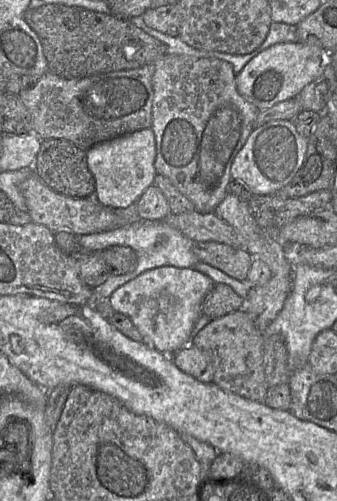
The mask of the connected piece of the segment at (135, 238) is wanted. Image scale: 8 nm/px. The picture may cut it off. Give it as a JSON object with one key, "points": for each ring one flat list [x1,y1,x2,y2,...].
{"points":[[138,217,136,221,126,224,105,233,76,235,81,249,85,252,98,252,113,246,131,247,137,254,137,265,131,272,122,275,110,274,108,279,95,291,95,299,109,299,110,295,120,286,136,278,141,273,161,266,174,266,179,268,193,268,200,260,193,252,194,241,186,237,178,229,171,227,164,220,143,220]]}

